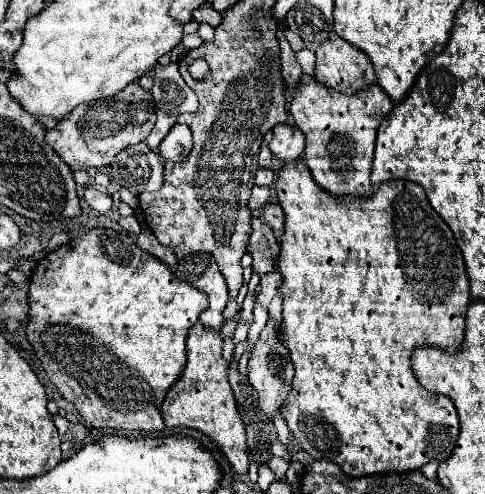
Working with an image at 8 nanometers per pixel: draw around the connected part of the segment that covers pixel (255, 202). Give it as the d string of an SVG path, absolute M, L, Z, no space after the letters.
M254 186L252 188L252 196L250 196L250 202L248 202L252 216L260 214L260 208L268 202L268 196L270 196L270 188L266 188L266 186Z

